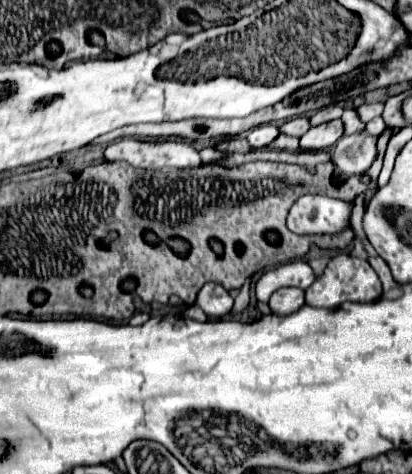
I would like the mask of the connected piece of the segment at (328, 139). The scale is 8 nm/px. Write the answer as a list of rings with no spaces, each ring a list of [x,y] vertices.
[[[340,118],[324,122],[320,126],[312,126],[300,138],[300,148],[302,150],[324,150],[324,148],[330,148],[342,134],[344,134],[344,124]]]

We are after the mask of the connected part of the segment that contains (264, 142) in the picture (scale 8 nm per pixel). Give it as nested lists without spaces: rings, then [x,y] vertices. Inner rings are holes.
[[[266,124],[266,126],[258,126],[252,130],[252,134],[248,136],[248,144],[252,150],[260,150],[260,148],[266,148],[270,146],[270,142],[280,134],[278,126],[274,124]]]

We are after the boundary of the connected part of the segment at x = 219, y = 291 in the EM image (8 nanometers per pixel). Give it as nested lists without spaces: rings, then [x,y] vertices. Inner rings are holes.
[[[206,282],[196,298],[196,304],[210,316],[210,318],[222,318],[232,310],[234,298],[228,294],[226,288],[222,288],[218,282]]]

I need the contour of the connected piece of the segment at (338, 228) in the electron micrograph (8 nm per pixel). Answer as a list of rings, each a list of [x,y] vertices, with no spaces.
[[[300,196],[288,214],[288,228],[298,235],[341,232],[350,226],[354,202],[342,202],[328,196]]]

